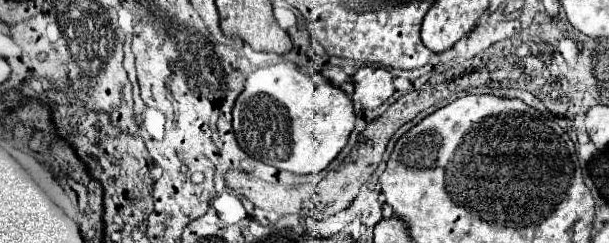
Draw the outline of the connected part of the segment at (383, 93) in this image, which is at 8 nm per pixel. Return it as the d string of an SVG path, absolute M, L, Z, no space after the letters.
M360 67L354 77L354 101L360 101L364 109L374 109L380 107L392 93L394 93L394 85L392 85L392 73L384 67Z

